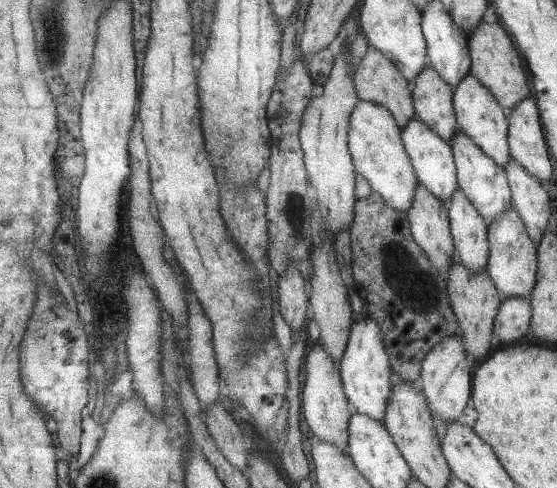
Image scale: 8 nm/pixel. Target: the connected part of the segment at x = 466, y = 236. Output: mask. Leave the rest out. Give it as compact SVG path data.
M460 187L454 191L447 208L455 261L460 261L470 273L482 273L489 259L488 224Z

